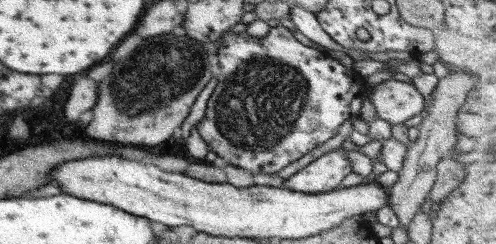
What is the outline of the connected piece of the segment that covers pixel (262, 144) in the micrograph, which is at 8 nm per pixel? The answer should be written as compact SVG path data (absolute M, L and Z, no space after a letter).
M281 24L270 27L268 34L262 38L252 38L246 33L228 30L217 42L218 52L214 64L219 70L218 82L207 101L205 117L196 127L200 128L200 136L208 150L229 164L248 169L253 175L277 174L280 169L330 140L344 121L358 116L362 108L366 78L343 66L328 53L300 43L292 31Z

